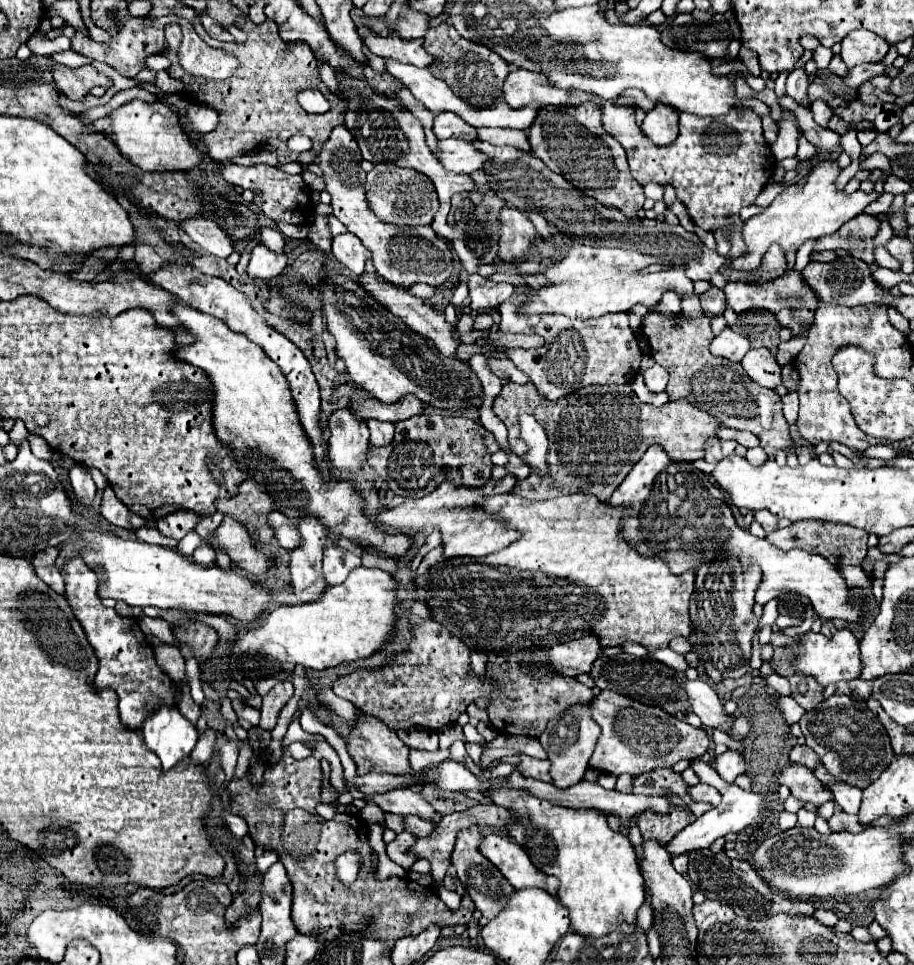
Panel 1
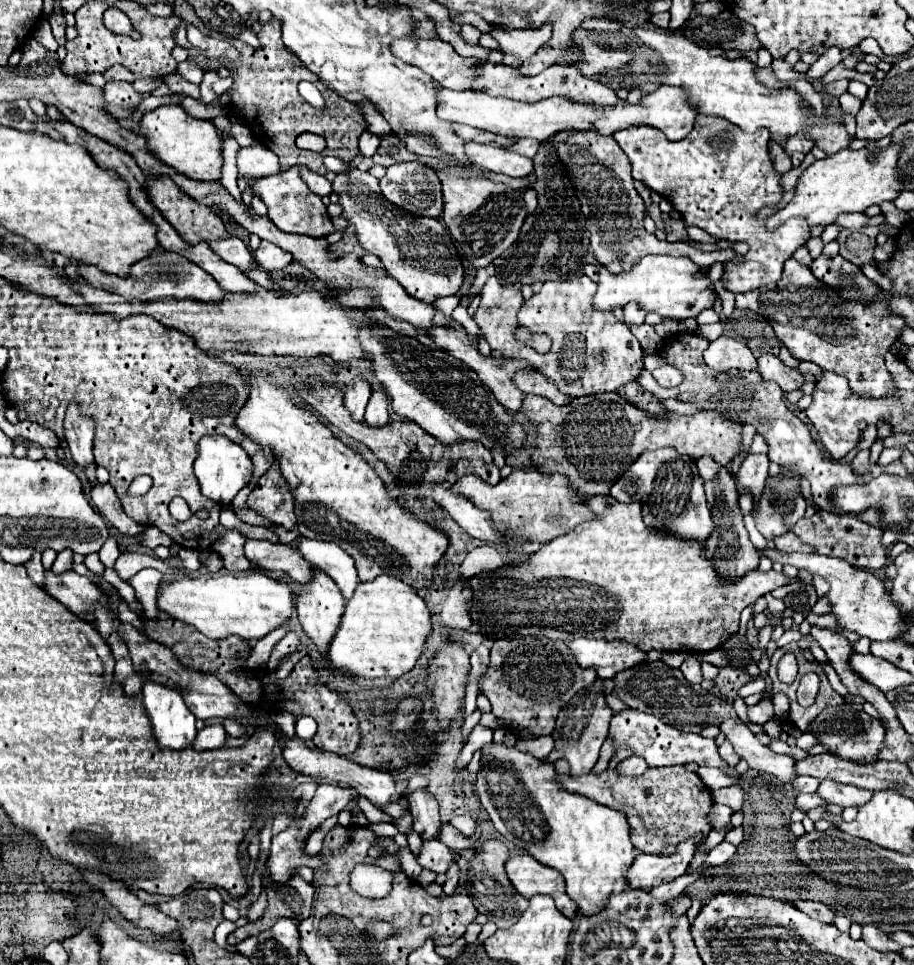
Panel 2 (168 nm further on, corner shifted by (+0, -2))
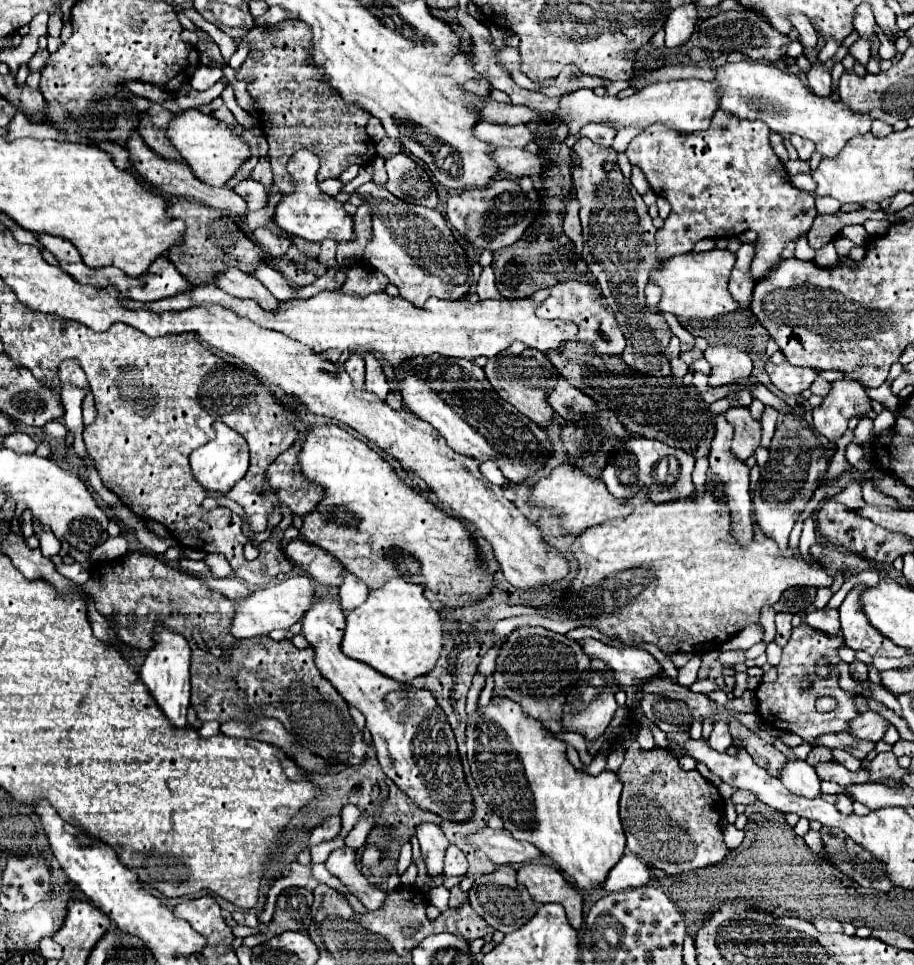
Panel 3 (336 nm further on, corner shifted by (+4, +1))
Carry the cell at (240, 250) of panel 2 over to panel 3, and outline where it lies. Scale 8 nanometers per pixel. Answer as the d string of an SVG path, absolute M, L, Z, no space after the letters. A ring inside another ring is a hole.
M260 265L260 269L254 271L254 277L256 277L268 291L272 291L280 301L296 299L296 291L294 291L294 287L288 283L288 279L286 279L282 273L274 271L272 267L268 267L268 265Z

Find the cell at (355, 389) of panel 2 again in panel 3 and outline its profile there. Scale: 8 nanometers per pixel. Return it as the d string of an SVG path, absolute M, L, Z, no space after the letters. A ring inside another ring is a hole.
M352 355L346 363L346 373L352 377L354 387L364 387L364 359L360 355Z

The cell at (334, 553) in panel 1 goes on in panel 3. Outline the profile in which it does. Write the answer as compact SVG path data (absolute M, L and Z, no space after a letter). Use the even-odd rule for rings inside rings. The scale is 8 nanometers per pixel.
M344 571L344 583L340 585L340 603L342 609L354 609L358 605L362 605L368 599L370 589L366 587L364 581L360 581L356 575L350 575L348 571Z

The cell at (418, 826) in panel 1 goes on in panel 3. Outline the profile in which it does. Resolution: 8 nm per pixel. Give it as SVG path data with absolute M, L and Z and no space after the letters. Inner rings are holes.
M484 829L476 835L470 835L468 843L480 847L496 865L508 865L508 863L524 865L542 857L542 853L536 851L534 845L516 841L512 833L504 829Z

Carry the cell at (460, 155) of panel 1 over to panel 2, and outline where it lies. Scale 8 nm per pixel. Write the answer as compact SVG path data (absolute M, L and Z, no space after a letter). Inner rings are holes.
M466 142L464 146L466 158L470 160L472 166L478 166L482 170L492 170L492 172L502 172L506 176L522 178L532 172L532 160L508 152L504 148L494 148L494 146L484 146L476 142Z

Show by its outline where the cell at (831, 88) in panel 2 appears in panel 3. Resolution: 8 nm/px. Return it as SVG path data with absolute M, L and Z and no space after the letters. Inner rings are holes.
M812 65L808 71L806 71L806 77L808 77L808 87L820 95L820 97L826 97L830 95L830 83L832 83L832 77L830 77L830 71L824 69L822 65Z

